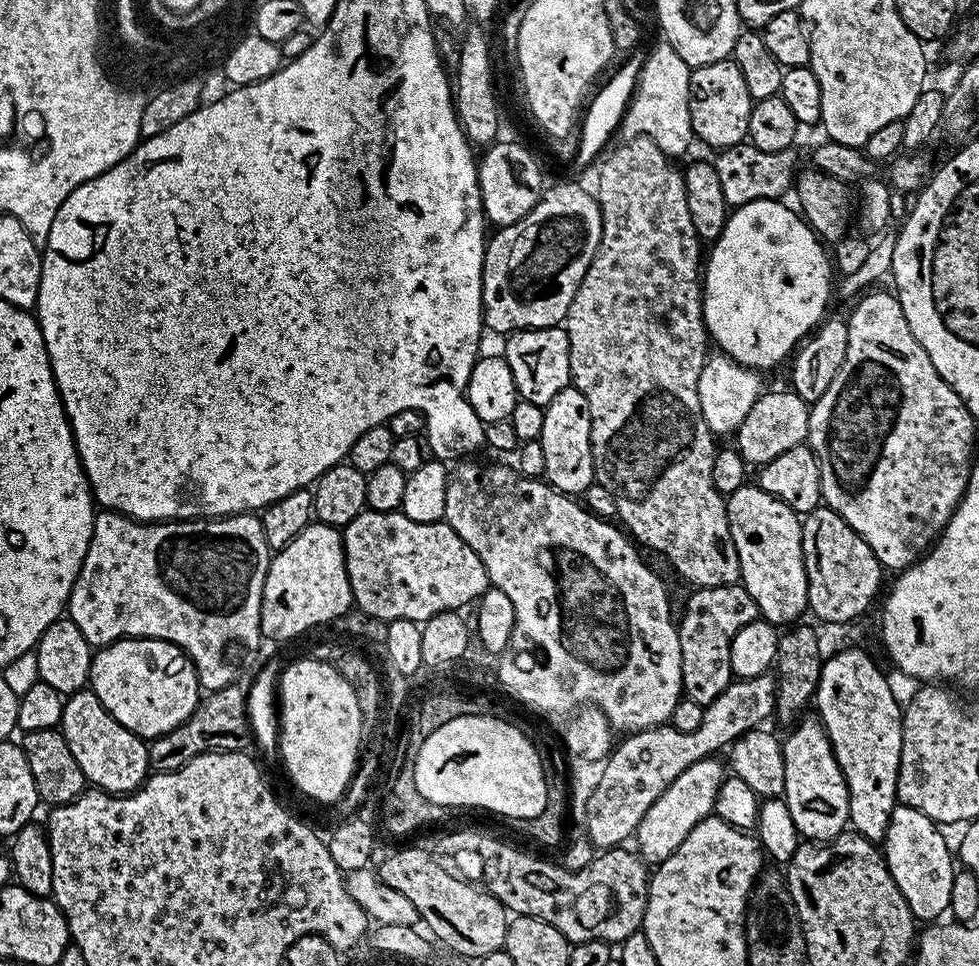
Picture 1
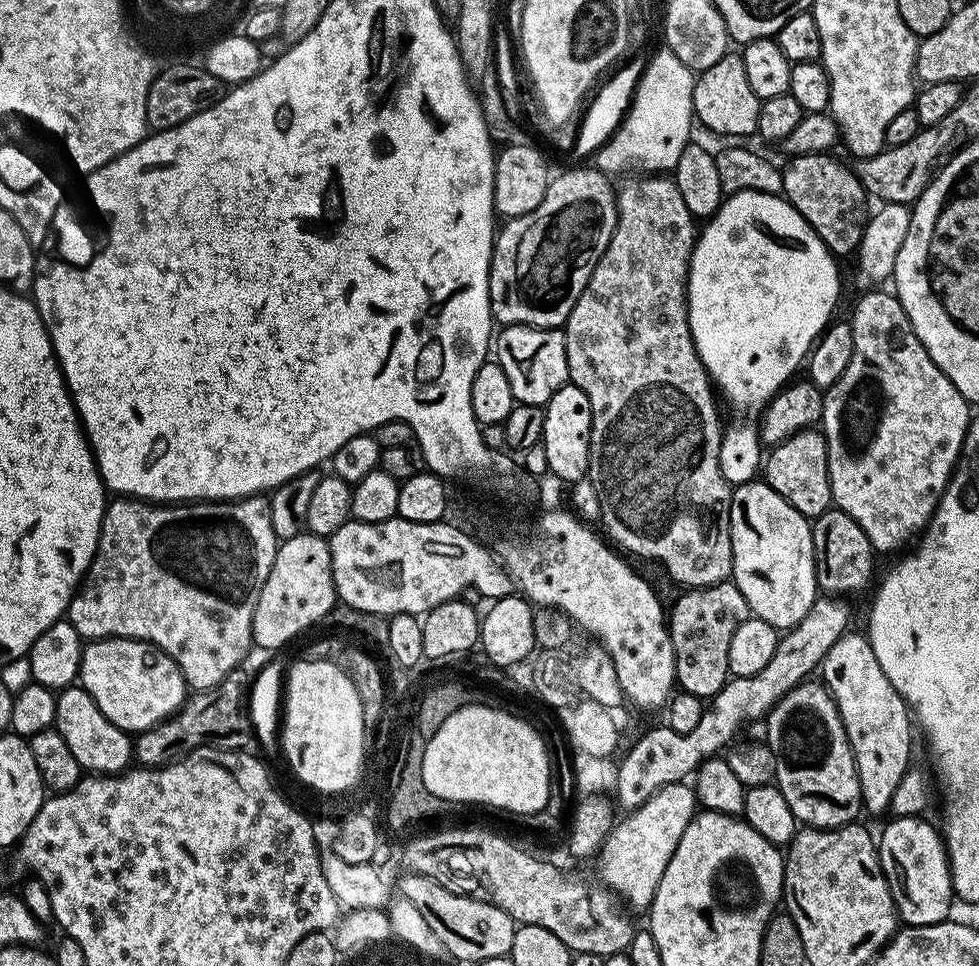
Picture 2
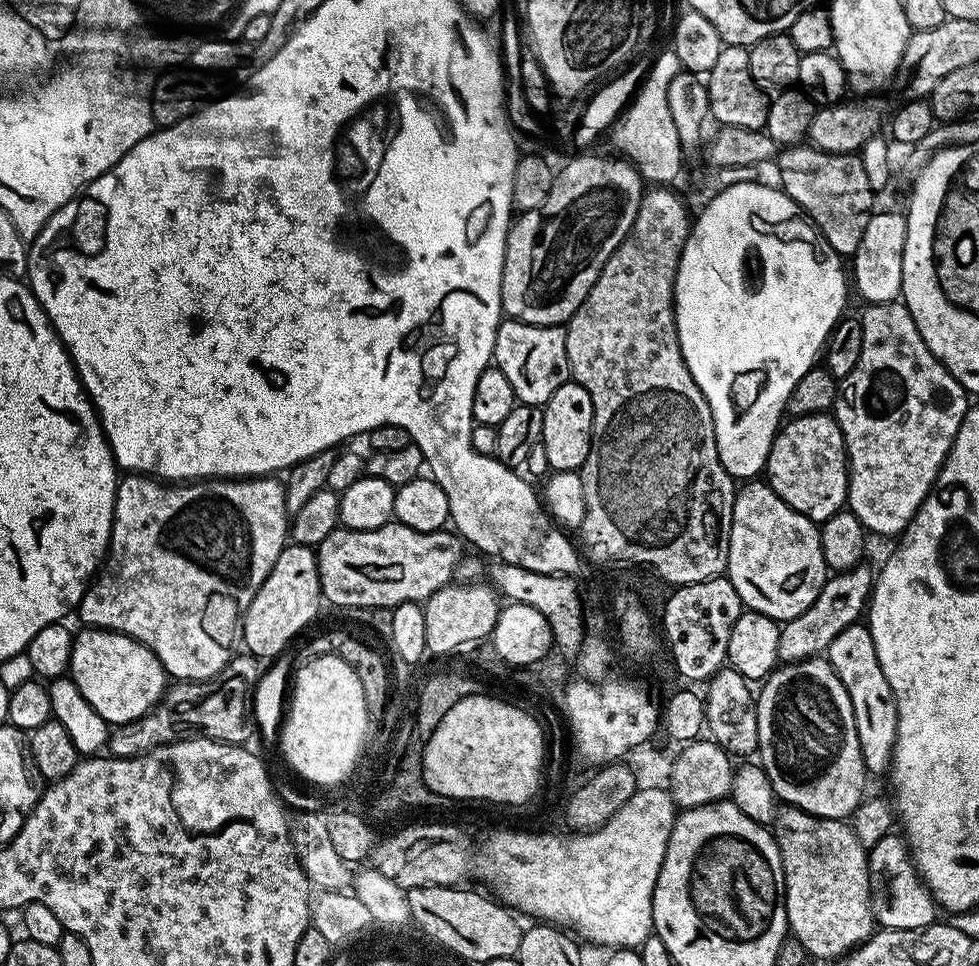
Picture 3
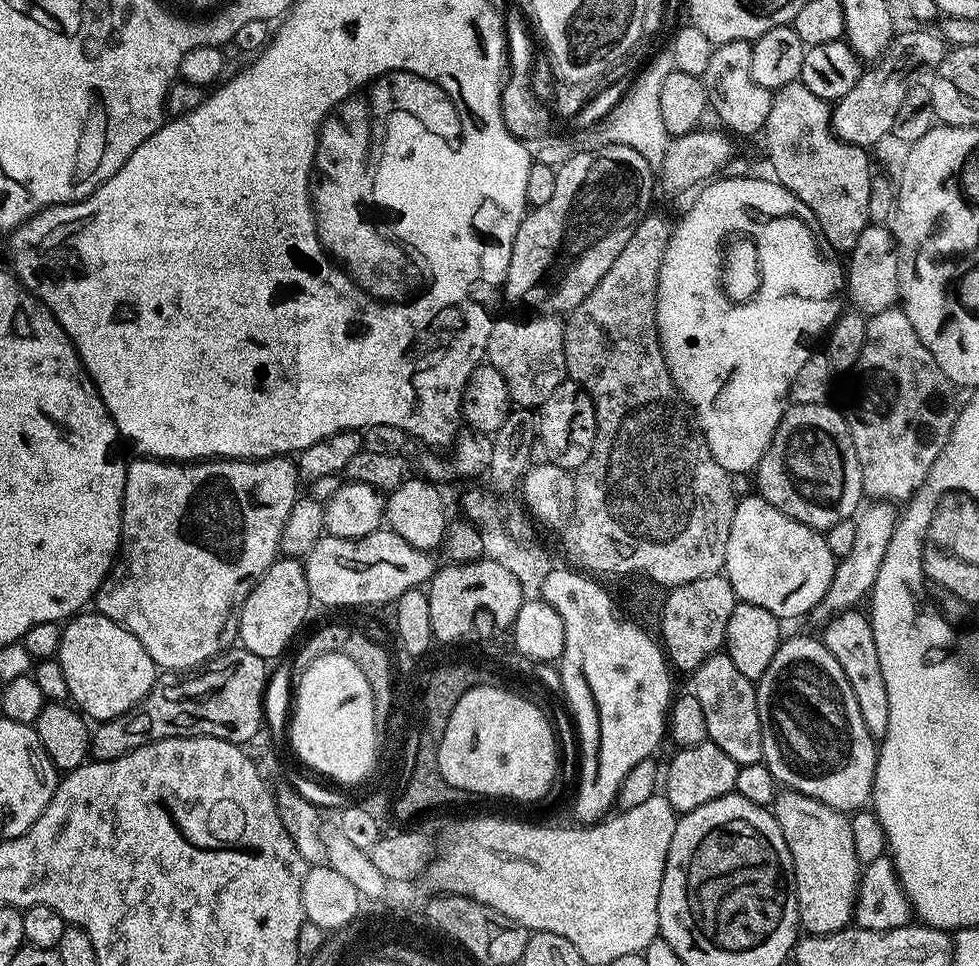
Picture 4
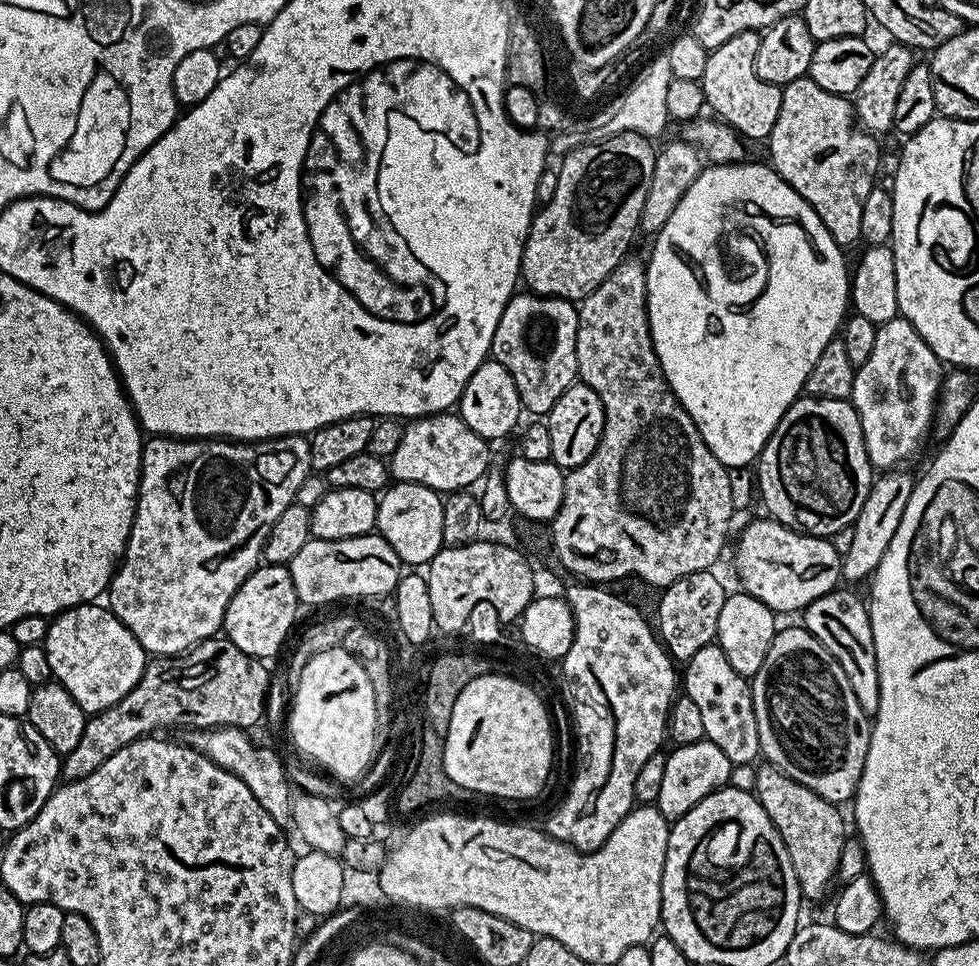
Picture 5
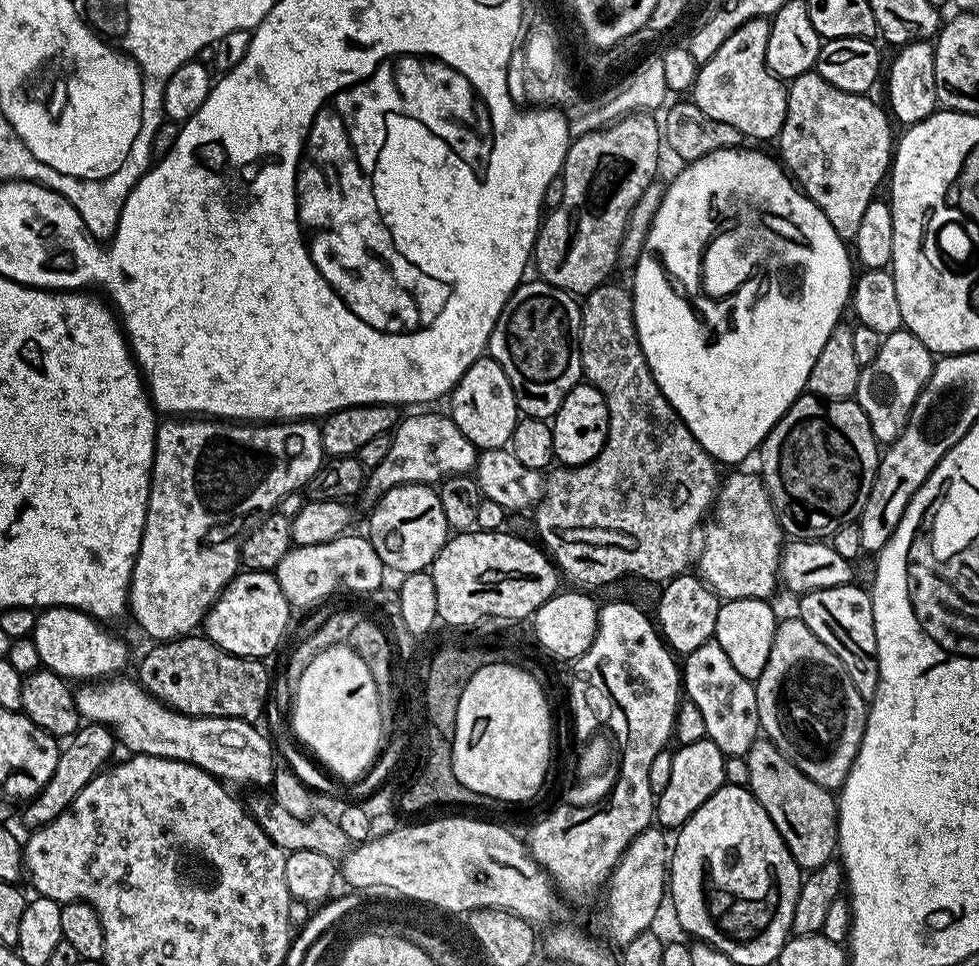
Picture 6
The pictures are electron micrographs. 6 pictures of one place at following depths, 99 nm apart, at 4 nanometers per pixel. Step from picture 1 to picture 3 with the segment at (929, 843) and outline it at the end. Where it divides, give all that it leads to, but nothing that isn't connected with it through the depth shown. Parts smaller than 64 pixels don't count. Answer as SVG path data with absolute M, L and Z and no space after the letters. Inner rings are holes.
M890 834L875 844L868 854L868 869L872 878L872 914L881 929L918 930L937 923L936 899L924 883L912 849L903 835Z

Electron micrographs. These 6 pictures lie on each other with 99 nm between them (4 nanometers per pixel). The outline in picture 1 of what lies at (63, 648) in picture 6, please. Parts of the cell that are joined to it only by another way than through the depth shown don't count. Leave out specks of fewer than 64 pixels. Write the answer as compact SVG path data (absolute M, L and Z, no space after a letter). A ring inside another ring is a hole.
M125 638L103 645L92 657L88 678L98 702L141 738L155 738L184 724L202 698L192 659L168 640Z

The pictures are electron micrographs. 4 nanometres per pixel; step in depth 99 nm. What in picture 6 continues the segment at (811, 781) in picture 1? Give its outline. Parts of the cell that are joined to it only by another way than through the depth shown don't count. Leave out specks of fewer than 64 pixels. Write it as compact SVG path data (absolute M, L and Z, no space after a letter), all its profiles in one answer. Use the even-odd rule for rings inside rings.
M798 618L781 619L776 625L774 642L770 646L770 658L766 658L766 670L755 680L758 698L758 718L761 733L787 758L814 782L829 790L839 790L844 784L850 766L860 749L862 734L866 730L868 710L866 702L854 690L854 682L846 678L842 662Z

